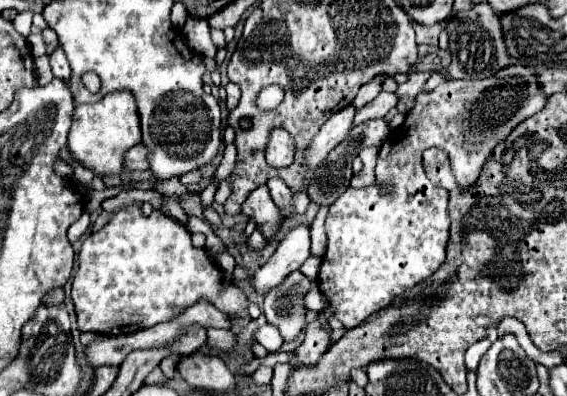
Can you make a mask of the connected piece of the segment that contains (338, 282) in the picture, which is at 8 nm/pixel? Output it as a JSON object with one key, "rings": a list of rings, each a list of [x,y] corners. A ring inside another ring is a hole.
{"rings":[[[509,65],[487,79],[451,79],[433,91],[421,91],[415,97],[413,109],[407,113],[403,127],[391,131],[389,139],[379,149],[375,165],[375,183],[361,189],[347,187],[345,193],[331,205],[325,219],[327,251],[317,275],[319,291],[333,307],[331,317],[339,319],[345,329],[361,325],[369,315],[385,309],[395,297],[429,279],[445,263],[445,245],[449,239],[447,199],[449,191],[433,185],[421,167],[421,153],[429,147],[439,147],[449,155],[449,165],[459,187],[475,185],[483,165],[493,149],[527,117],[541,111],[547,103],[545,91],[537,83],[537,75],[525,65]],[[389,187],[385,195],[381,189]]]}

